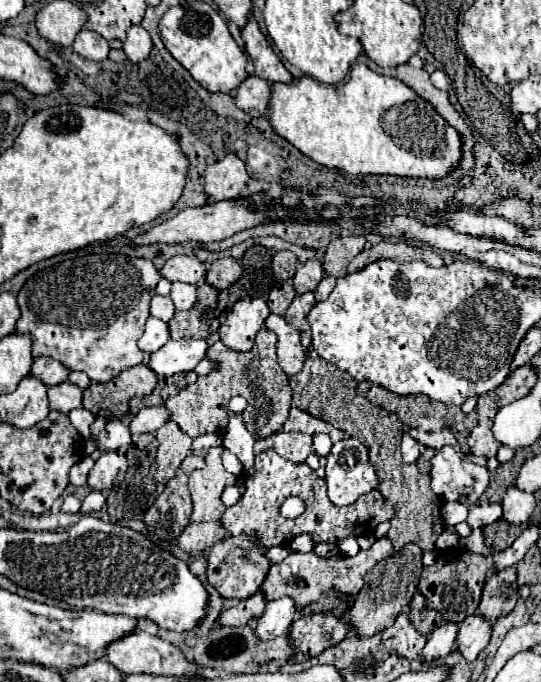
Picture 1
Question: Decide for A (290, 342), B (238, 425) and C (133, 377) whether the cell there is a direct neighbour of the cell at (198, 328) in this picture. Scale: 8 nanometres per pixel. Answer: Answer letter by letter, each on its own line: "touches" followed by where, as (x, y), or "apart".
A: apart
B: apart
C: apart

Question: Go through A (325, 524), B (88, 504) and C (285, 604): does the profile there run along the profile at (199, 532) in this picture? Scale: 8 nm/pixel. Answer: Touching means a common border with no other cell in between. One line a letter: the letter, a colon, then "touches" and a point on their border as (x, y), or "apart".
A: touches (224, 526)
B: apart
C: apart

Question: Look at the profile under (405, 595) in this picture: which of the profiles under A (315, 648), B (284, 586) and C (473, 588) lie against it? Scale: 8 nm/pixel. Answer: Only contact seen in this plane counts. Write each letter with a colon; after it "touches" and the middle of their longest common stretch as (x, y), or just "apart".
A: touches (350, 624)
B: touches (368, 571)
C: touches (419, 577)

